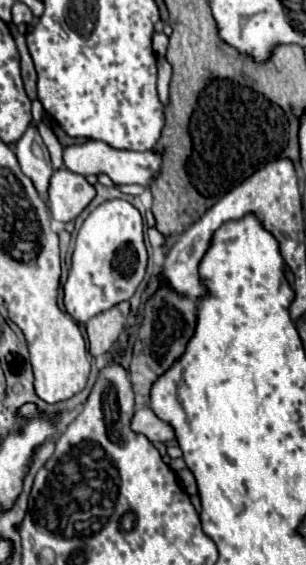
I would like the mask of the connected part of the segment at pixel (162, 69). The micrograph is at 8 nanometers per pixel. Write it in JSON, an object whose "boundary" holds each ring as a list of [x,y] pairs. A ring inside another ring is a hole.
{"boundary":[[[158,58],[158,96],[160,102],[166,106],[168,104],[168,84],[170,84],[170,74],[172,68],[166,58]]]}

